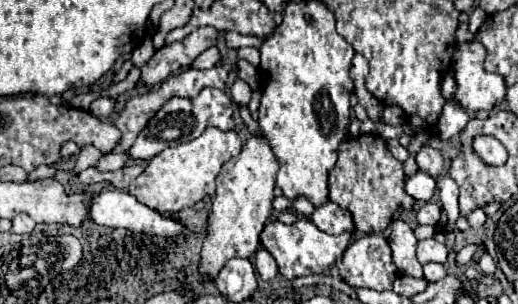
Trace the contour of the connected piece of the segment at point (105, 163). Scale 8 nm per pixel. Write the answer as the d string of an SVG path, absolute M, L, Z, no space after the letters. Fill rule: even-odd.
M104 154L104 156L98 160L96 168L98 168L100 172L120 170L120 168L124 168L128 162L130 162L130 156L128 156L128 154Z

